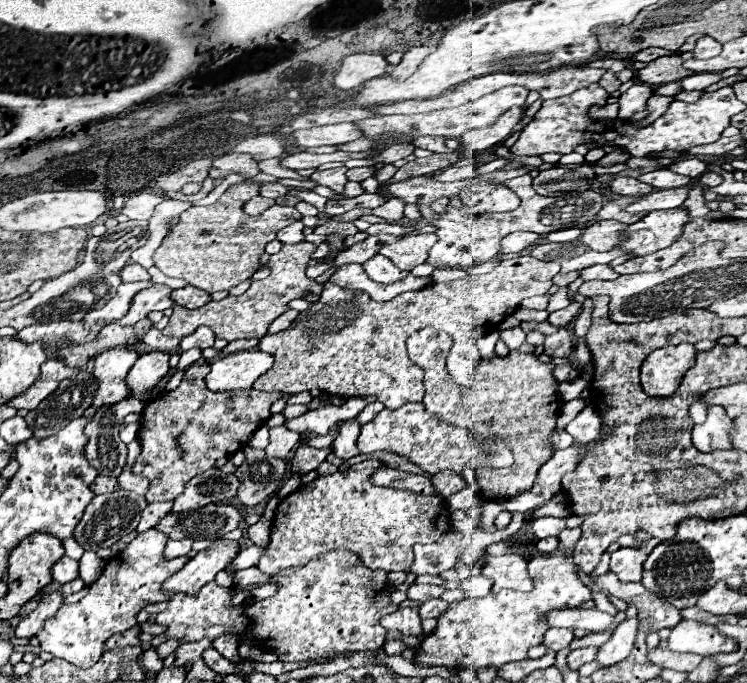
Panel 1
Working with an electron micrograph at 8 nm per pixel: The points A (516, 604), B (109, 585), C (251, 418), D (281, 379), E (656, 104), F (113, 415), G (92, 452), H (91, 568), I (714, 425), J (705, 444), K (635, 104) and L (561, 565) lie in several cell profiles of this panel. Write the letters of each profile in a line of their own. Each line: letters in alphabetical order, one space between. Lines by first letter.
A L
B
C
D
E
F G
H
I J
K

